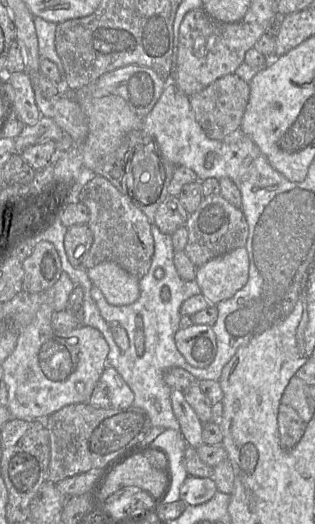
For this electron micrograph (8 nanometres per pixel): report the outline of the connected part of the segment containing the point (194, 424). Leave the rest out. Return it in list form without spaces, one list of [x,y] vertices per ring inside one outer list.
[[[173,389],[171,392],[173,412],[180,424],[180,431],[187,446],[198,448],[203,443],[203,423],[194,409],[189,405],[181,390]]]

